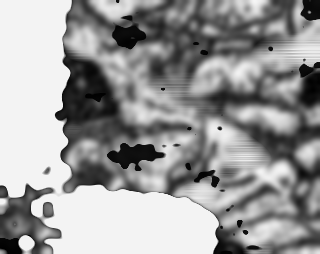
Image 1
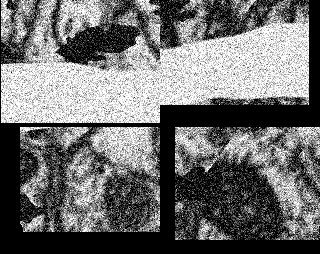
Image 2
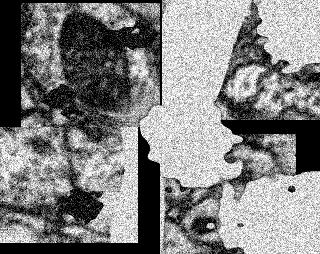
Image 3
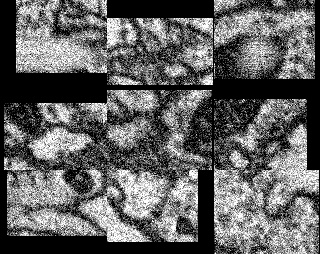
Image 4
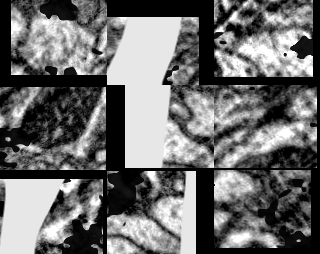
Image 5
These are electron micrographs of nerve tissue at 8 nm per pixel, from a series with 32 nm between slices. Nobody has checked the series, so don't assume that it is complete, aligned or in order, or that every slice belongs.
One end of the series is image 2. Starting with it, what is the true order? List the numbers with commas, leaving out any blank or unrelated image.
2, 1, 3, 4, 5

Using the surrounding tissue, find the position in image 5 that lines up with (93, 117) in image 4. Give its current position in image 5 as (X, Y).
(267, 69)

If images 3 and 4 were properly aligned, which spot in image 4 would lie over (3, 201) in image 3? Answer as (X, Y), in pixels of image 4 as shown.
(230, 244)

